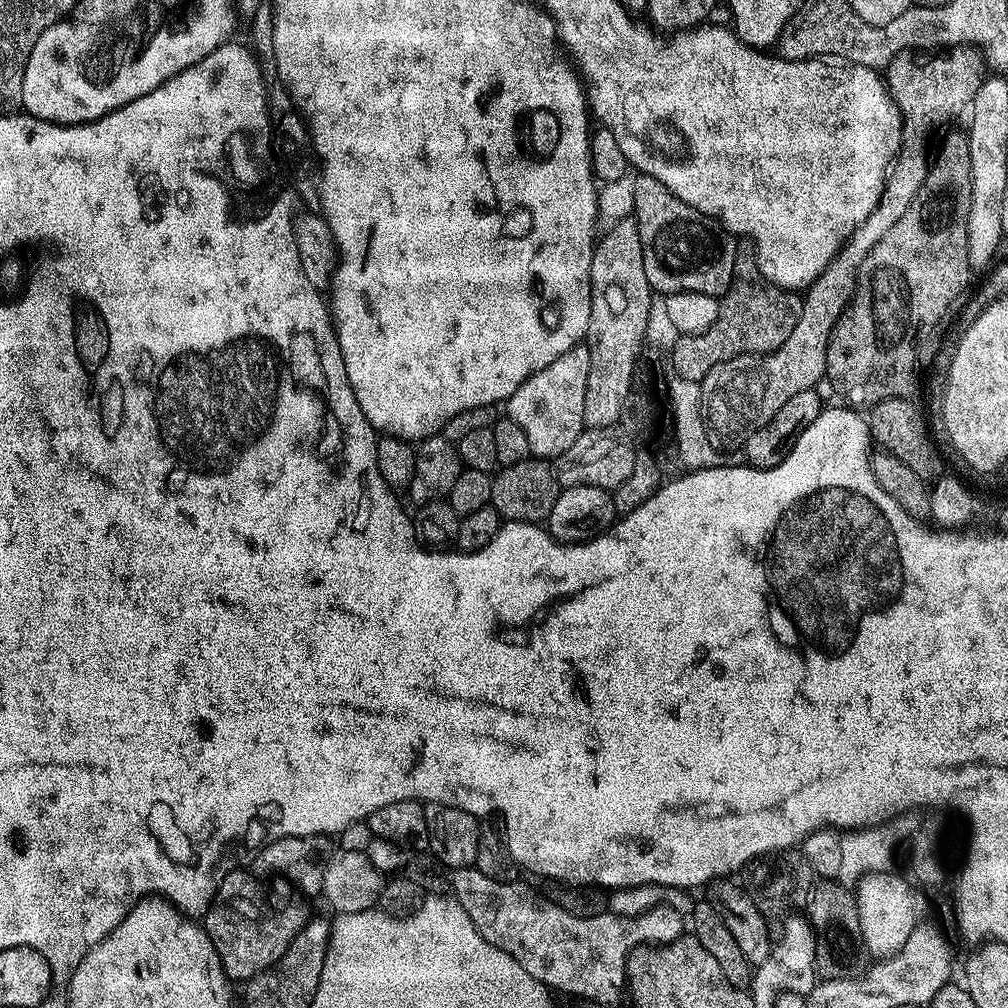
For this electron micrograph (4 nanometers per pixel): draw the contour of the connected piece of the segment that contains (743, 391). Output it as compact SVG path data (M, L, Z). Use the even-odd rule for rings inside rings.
M958 44L955 48L945 48L936 50L929 54L924 50L909 50L900 52L886 69L886 89L888 95L892 97L893 103L896 104L897 111L900 112L902 127L900 129L900 150L896 154L896 159L892 161L888 175L884 178L884 189L877 200L877 206L865 218L865 221L859 224L854 230L854 234L840 248L832 261L818 274L818 278L812 284L809 284L803 293L802 314L798 318L798 326L794 326L790 338L778 346L778 350L773 352L761 352L759 354L741 354L730 356L727 360L718 362L706 378L699 381L700 400L701 400L701 418L704 420L706 434L709 435L710 442L714 443L720 449L736 450L743 445L754 430L766 426L778 410L782 410L785 402L790 402L794 394L802 394L802 390L810 390L819 385L819 380L825 379L828 367L826 366L826 350L832 337L834 326L840 321L840 315L848 309L852 299L856 294L856 286L860 283L860 271L866 262L866 258L882 242L886 230L910 210L910 202L918 194L922 182L926 178L930 167L930 152L928 156L928 131L931 130L932 124L944 124L947 120L952 120L955 116L963 117L969 111L974 94L978 94L978 86L986 78L986 61L984 53L980 48L971 44Z

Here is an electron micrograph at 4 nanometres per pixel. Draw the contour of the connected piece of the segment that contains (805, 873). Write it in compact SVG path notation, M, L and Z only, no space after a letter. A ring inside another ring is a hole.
M776 854L761 859L751 872L752 877L746 880L746 887L754 898L754 906L758 906L758 910L762 910L762 914L767 917L773 915L772 908L784 908L787 904L804 908L804 916L816 936L817 977L835 978L841 975L843 968L840 967L848 952L854 951L856 947L859 949L864 942L857 897L839 882L824 880L814 874L800 854Z

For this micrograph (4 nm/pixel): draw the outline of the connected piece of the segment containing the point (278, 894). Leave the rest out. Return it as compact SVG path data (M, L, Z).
M248 870L236 871L228 871L218 881L208 912L202 917L202 927L208 933L229 981L247 982L278 962L282 954L286 954L290 942L294 942L306 923L305 901L291 884L280 882L272 896L266 897L260 904L260 892L256 889L257 877Z

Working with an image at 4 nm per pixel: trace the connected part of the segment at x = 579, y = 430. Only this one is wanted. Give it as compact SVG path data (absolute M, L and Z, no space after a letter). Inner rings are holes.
M581 342L566 350L566 354L556 358L550 366L534 373L526 382L522 382L522 386L518 386L518 390L514 390L514 394L506 401L507 419L522 426L526 439L530 442L533 457L554 458L562 454L562 450L570 450L570 446L574 446L574 442L578 442L580 435L585 432L582 406L586 406L586 377L589 374L590 350L587 343Z

